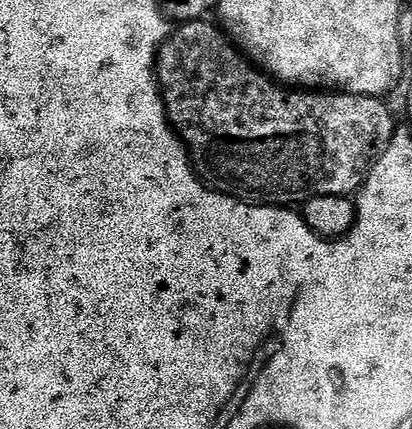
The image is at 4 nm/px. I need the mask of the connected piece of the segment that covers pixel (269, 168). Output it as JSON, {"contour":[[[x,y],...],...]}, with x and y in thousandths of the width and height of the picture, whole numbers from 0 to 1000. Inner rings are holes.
{"contour":[[[493,44],[437,58],[393,103],[391,119],[381,126],[376,161],[381,193],[391,200],[391,224],[400,231],[400,263],[410,268],[410,284],[420,291],[422,308],[437,317],[439,329],[464,357],[468,399],[519,448],[539,448],[544,457],[568,457],[573,466],[592,466],[597,476],[731,480],[743,466],[767,457],[854,459],[896,413],[905,385],[944,345],[944,333],[954,329],[959,291],[954,291],[954,270],[944,263],[942,247],[932,242],[937,235],[913,224],[850,224],[806,210],[714,210],[709,203],[684,200],[607,147],[524,54],[517,54],[519,58],[507,54],[505,44]]]}

